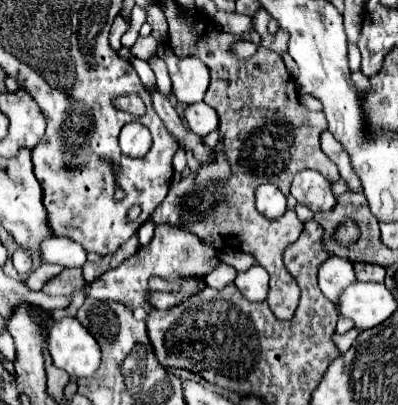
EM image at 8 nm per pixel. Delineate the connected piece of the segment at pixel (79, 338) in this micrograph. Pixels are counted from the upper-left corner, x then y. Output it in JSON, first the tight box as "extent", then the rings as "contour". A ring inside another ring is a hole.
{"extent":[50,320,100,378],"contour":[[[60,320],[50,328],[50,354],[54,366],[76,378],[88,378],[100,364],[100,346],[76,320]]]}

